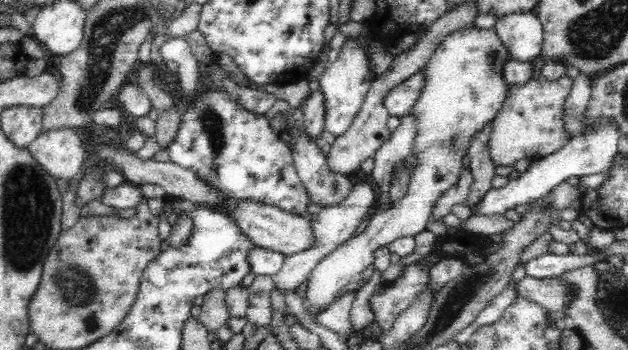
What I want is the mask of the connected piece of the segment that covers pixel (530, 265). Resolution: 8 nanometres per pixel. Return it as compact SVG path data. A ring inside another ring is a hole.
M547 252L540 255L526 263L522 263L527 277L545 279L545 278L559 278L569 271L581 269L585 265L593 265L595 261L599 261L595 254L565 254L557 255Z

